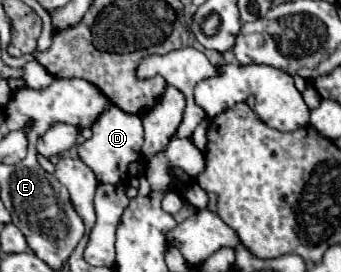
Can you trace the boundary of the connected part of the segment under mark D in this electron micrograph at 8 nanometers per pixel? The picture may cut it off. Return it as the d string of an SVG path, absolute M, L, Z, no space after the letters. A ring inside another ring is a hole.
M111 107L103 117L91 127L93 137L79 143L79 159L95 173L99 183L125 183L129 179L129 165L139 159L139 149L143 145L143 125L141 117L123 113L119 107Z

